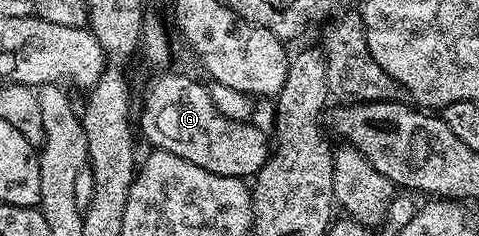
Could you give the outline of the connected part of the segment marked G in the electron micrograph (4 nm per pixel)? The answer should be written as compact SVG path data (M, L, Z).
M167 73L152 83L151 90L143 101L143 110L140 113L138 110L137 113L137 129L142 136L143 133L147 136L151 147L181 155L181 159L189 159L189 163L197 163L197 167L205 167L205 171L213 171L226 177L254 178L269 156L268 134L266 137L255 123L234 121L221 115L221 111L217 111L213 103L210 88L191 77L182 77L179 73Z

